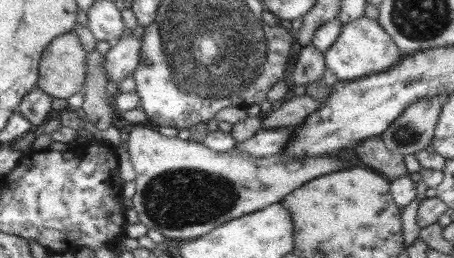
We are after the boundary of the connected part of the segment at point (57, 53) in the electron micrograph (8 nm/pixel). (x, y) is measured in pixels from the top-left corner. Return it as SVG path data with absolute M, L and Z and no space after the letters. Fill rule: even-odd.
M57 35L43 50L38 66L38 87L57 99L67 99L84 89L86 51L77 35Z

